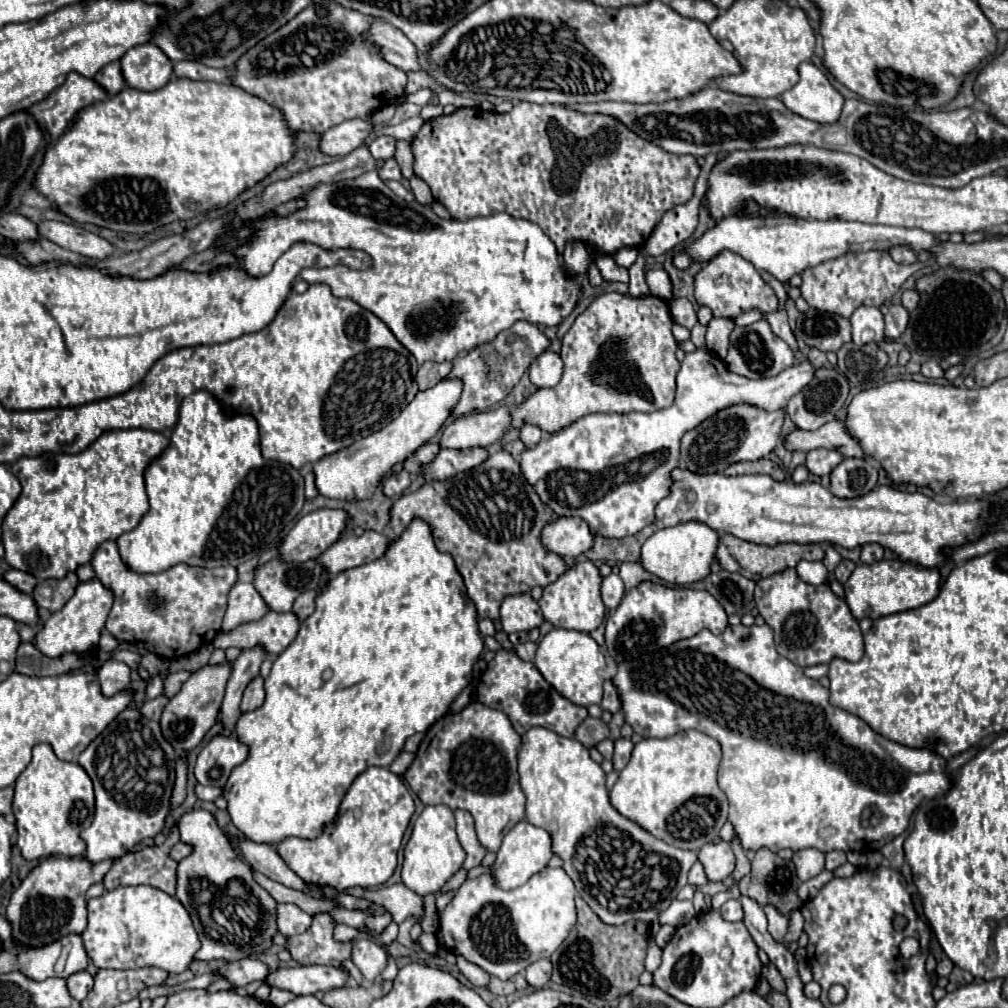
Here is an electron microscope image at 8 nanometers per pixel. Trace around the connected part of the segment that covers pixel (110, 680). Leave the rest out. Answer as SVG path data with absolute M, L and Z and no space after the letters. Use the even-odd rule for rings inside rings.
M109 659L107 663L103 663L97 671L99 683L101 683L101 693L105 697L113 697L119 691L123 691L127 687L127 683L131 681L131 669L115 659Z

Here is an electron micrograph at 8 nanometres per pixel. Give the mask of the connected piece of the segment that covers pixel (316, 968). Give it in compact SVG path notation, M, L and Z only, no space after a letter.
M299 965L299 967L279 967L269 971L263 983L275 989L291 991L293 995L313 995L317 991L329 991L343 987L349 981L349 973L325 967L325 965Z

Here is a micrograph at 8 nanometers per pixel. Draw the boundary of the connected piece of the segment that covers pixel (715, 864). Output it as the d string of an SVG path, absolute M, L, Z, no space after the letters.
M725 841L707 843L705 847L701 847L699 861L703 863L705 875L711 883L723 881L735 869L735 855L731 851L731 845L725 843Z

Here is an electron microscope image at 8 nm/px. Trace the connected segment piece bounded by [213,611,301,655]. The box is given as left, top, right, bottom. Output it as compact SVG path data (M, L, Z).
M267 611L259 621L239 625L229 633L221 631L213 639L213 645L219 649L227 649L227 647L249 649L255 645L263 645L267 653L279 655L297 637L299 623L301 621L293 611L289 613Z

